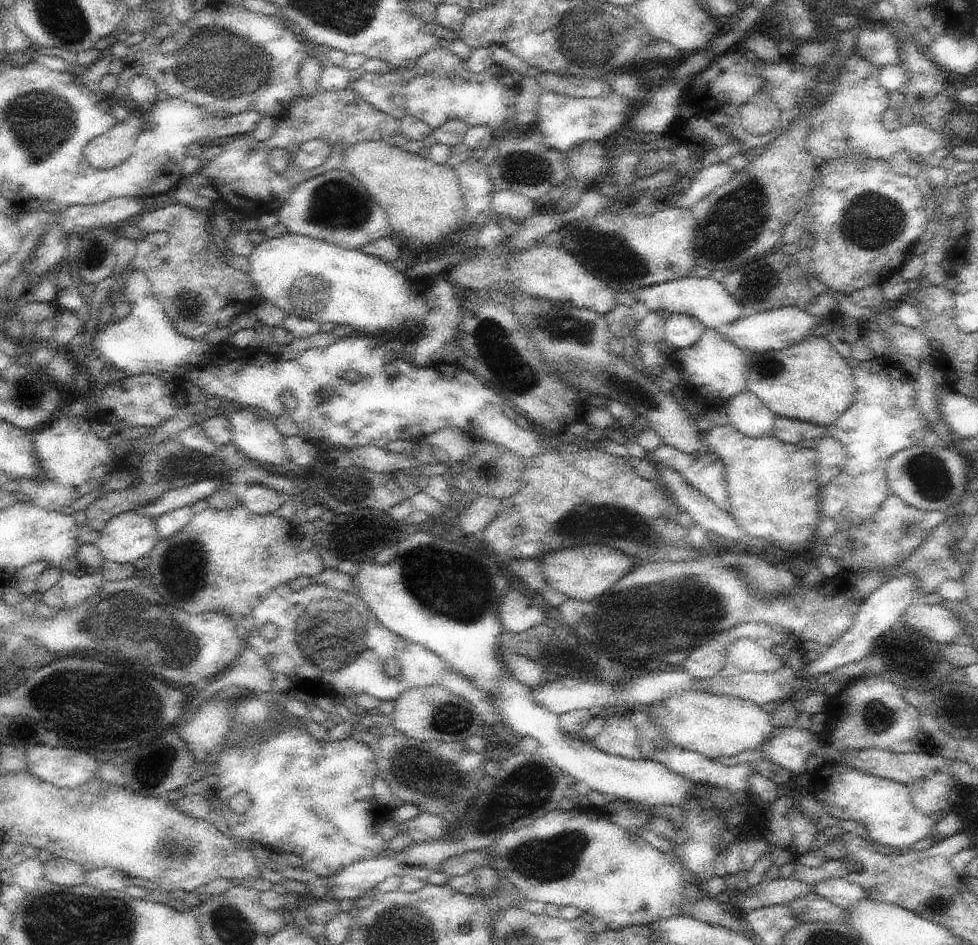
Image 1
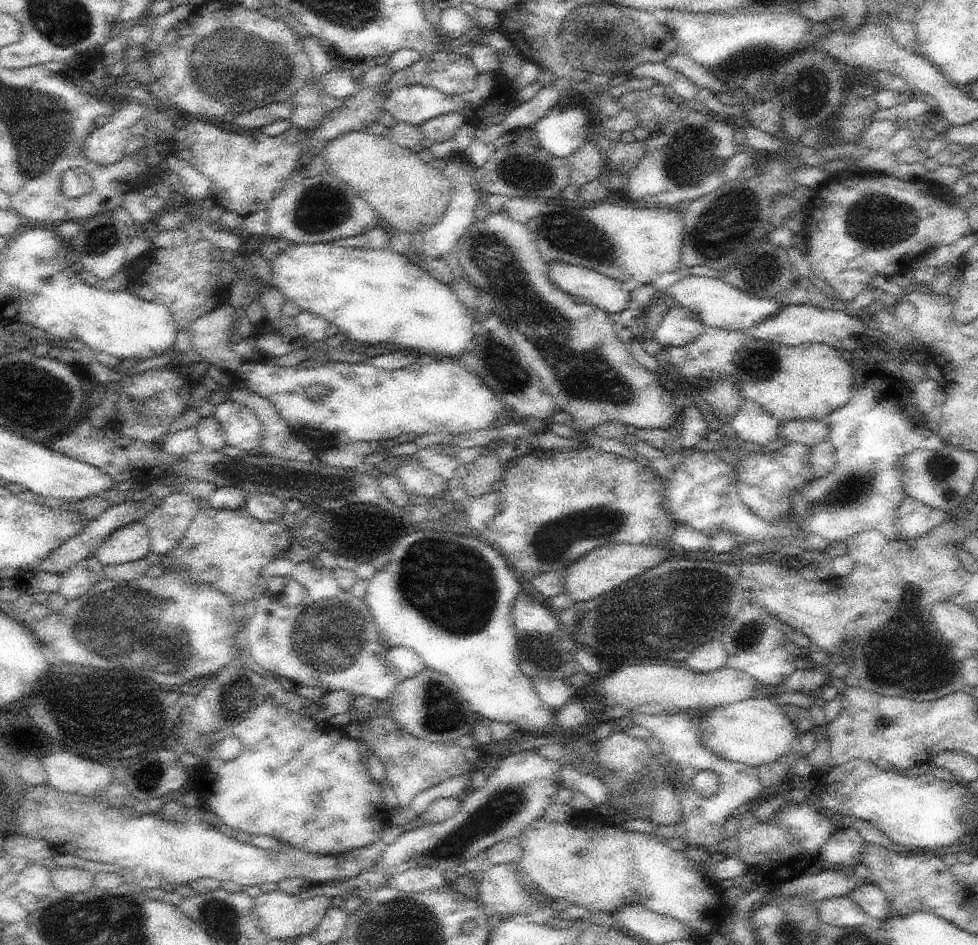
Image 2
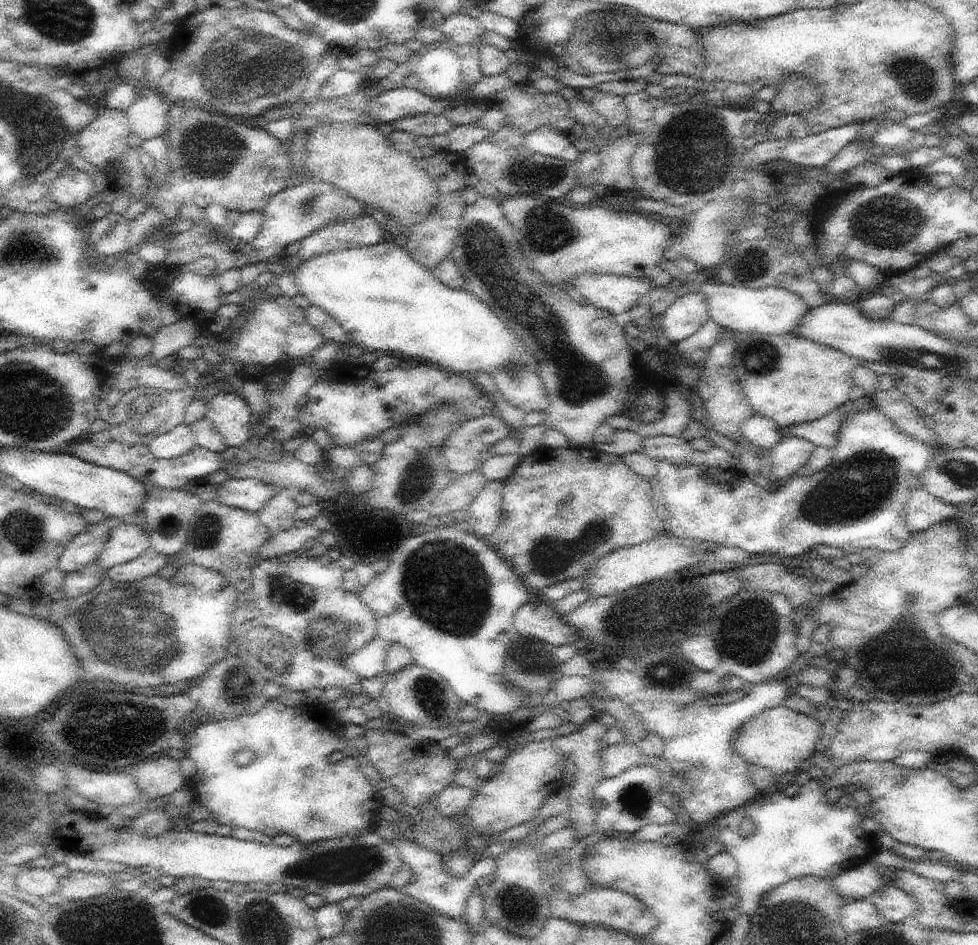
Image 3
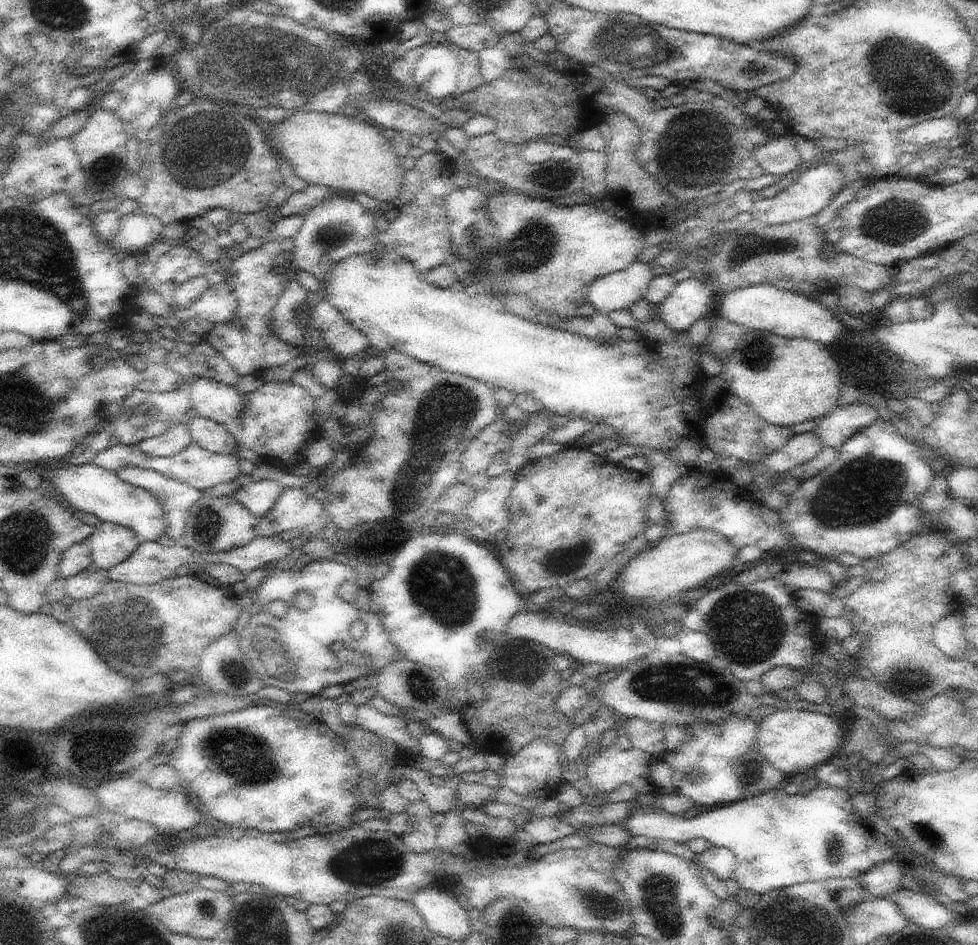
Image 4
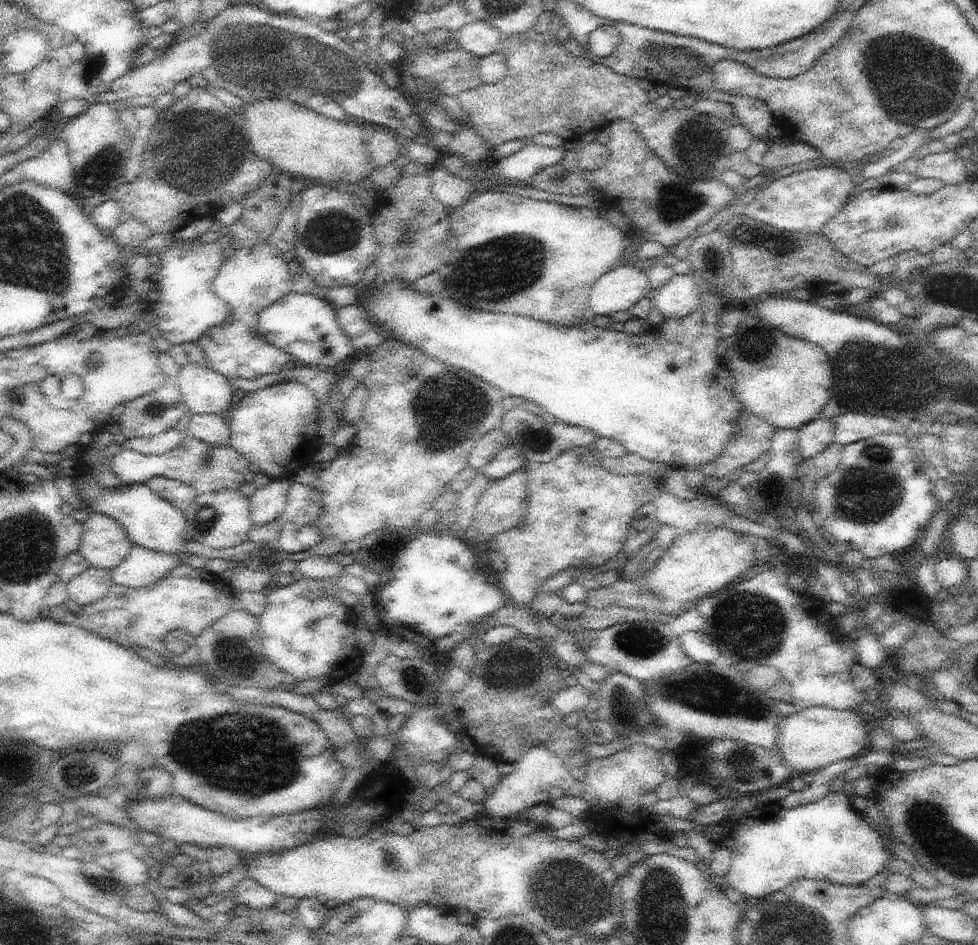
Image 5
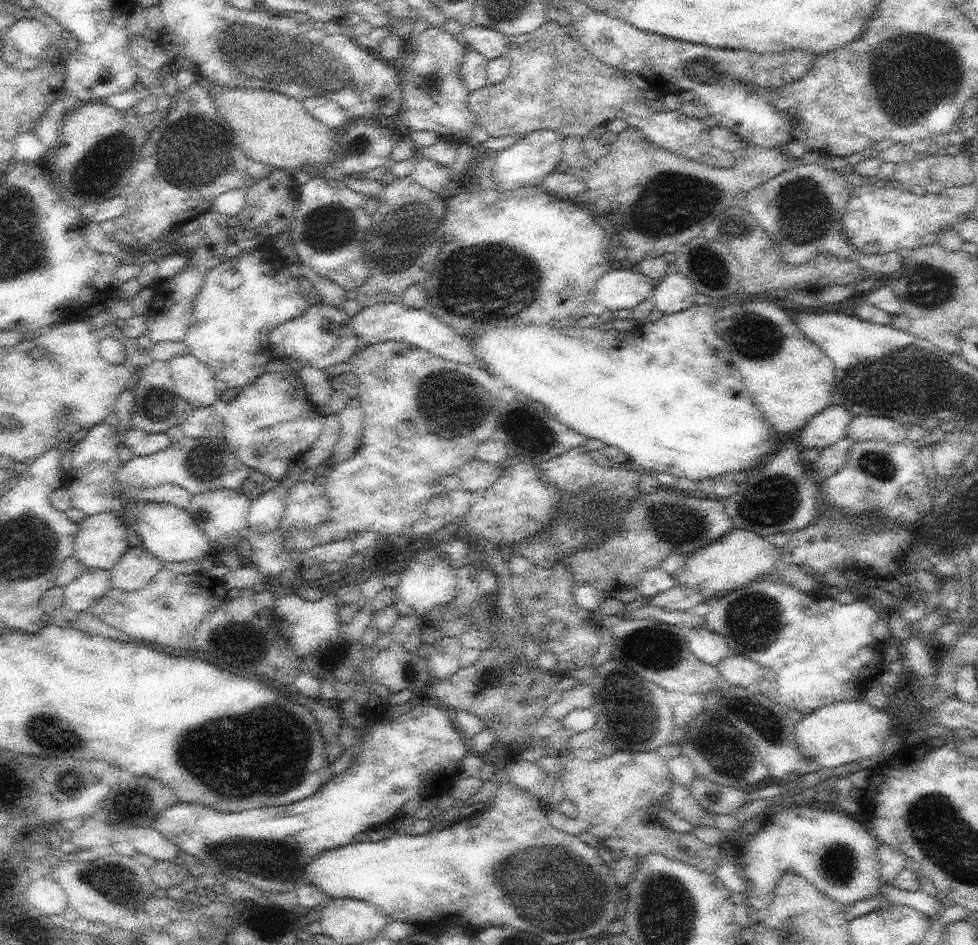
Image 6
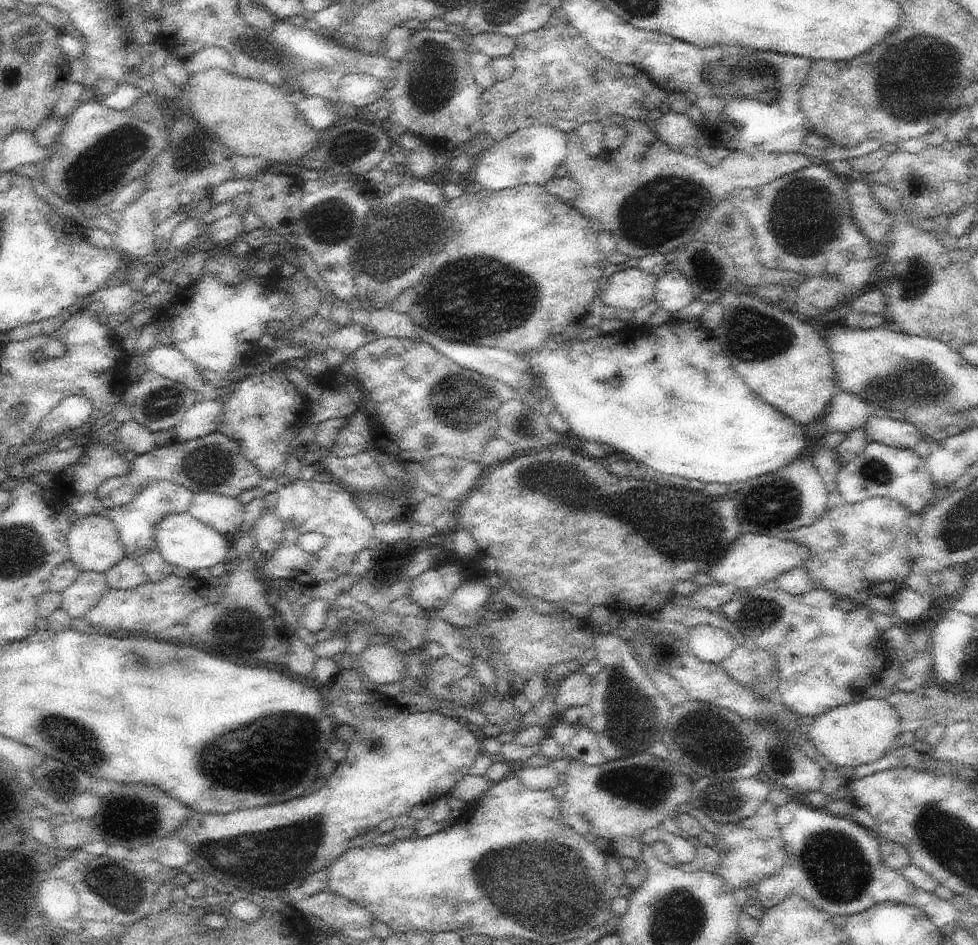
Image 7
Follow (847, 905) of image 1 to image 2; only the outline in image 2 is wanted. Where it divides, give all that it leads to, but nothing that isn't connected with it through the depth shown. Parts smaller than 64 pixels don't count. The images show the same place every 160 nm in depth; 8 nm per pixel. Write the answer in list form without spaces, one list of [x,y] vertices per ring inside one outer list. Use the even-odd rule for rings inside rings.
[[[864,883],[847,894],[868,916],[878,918],[881,924],[892,915],[892,908],[885,895],[875,884]]]

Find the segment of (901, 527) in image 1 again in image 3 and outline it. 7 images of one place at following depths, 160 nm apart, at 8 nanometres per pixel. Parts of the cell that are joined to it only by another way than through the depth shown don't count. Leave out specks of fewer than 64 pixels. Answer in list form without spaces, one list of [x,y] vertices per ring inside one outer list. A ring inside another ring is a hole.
[[[922,487],[914,489],[909,496],[905,521],[911,533],[925,531],[936,523],[946,522],[954,516],[957,508],[941,501]]]

